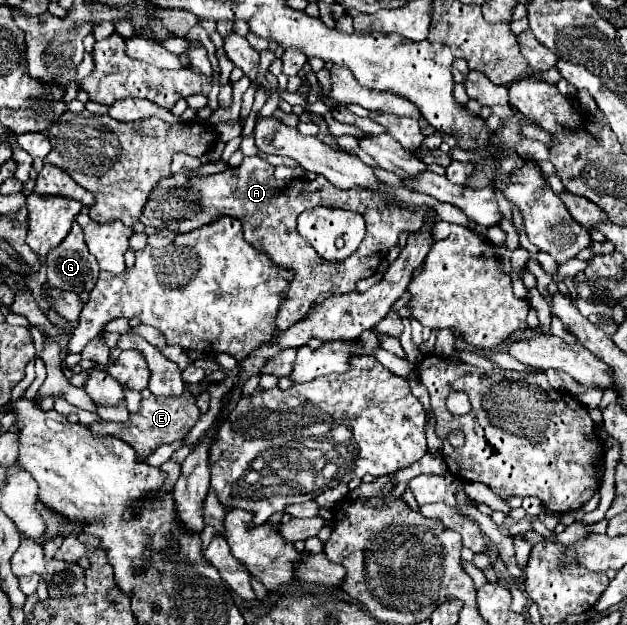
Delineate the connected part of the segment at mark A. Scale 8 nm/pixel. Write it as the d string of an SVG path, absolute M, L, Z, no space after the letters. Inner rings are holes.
M253 156L243 158L243 164L237 168L227 168L219 174L205 178L193 178L191 182L185 178L183 172L163 178L163 182L159 182L159 186L151 192L141 222L145 226L169 228L183 234L205 226L207 222L213 222L223 214L231 214L239 220L247 218L249 244L257 250L263 250L275 262L275 266L281 266L295 274L287 298L277 314L277 328L287 330L289 324L295 324L311 310L315 296L323 292L341 294L341 290L353 290L357 280L373 276L381 260L387 256L389 248L399 242L399 236L407 230L419 230L423 222L423 212L425 206L417 206L415 210L391 206L385 202L383 194L361 186L349 190L338 189L322 175L318 175L312 182L301 181L299 178L279 182L275 180L273 166L269 162ZM316 206L356 211L363 216L369 226L369 234L365 234L365 240L361 242L359 250L351 254L351 258L343 262L327 262L319 258L319 254L299 236L297 216L303 210Z

